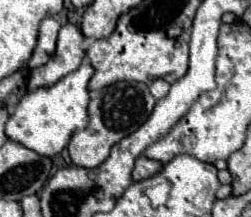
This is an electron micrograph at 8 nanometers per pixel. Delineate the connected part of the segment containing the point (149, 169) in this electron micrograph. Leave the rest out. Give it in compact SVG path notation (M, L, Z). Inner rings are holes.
M139 156L137 160L135 160L135 168L133 168L133 180L137 182L137 180L143 180L143 178L149 178L149 176L153 176L157 170L159 170L159 162L155 162L155 160L149 160L149 158L145 158L145 156Z

